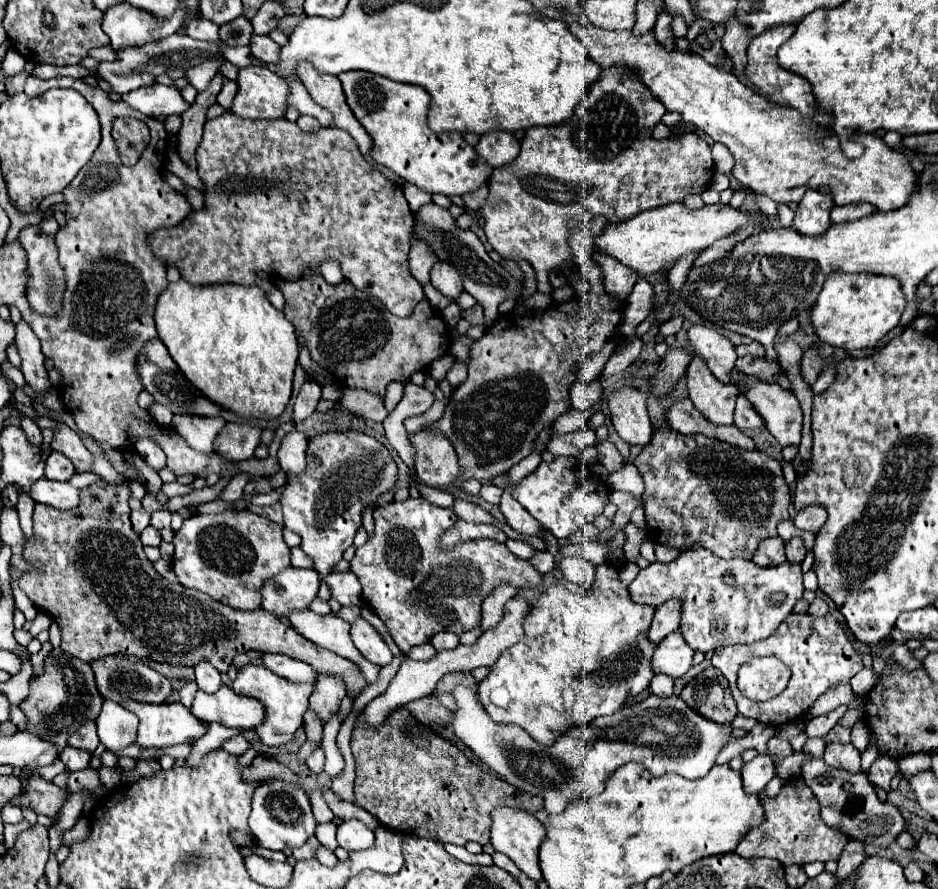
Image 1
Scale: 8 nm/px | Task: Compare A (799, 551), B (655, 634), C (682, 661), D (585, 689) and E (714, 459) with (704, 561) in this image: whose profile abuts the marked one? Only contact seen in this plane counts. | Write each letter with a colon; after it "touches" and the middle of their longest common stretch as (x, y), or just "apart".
A: touches (793, 563)
B: touches (680, 609)
C: touches (686, 641)
D: touches (637, 602)
E: touches (715, 554)

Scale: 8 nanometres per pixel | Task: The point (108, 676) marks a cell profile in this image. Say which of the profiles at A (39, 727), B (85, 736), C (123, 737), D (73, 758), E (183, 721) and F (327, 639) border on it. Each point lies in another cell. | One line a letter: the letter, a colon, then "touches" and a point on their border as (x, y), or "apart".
A: touches (95, 682)
B: apart
C: touches (113, 700)
D: apart
E: touches (143, 702)
F: apart

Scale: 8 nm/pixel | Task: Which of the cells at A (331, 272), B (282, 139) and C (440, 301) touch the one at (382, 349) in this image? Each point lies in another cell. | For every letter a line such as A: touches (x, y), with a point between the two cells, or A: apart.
A: touches (326, 280)
B: touches (368, 292)
C: touches (431, 305)

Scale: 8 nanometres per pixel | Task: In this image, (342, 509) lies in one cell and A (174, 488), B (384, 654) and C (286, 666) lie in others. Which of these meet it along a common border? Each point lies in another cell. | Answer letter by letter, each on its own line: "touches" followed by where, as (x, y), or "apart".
A: apart
B: apart
C: apart

